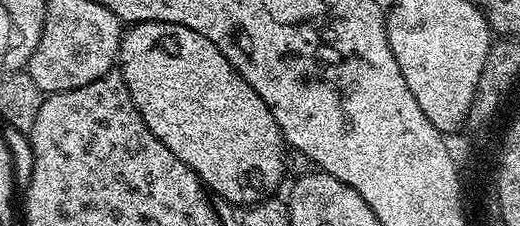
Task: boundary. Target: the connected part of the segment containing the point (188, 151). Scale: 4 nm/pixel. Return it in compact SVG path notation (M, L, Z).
M137 22L128 30L131 31L128 34L126 31L122 35L119 44L117 69L122 74L125 84L129 88L129 96L133 96L133 104L141 112L149 132L153 132L153 136L157 136L157 140L161 140L161 144L165 144L165 148L169 148L169 152L173 152L173 156L177 156L177 160L181 160L181 164L189 167L216 199L218 199L217 197L224 198L225 201L232 202L235 206L250 208L255 203L272 197L278 191L275 189L278 188L279 181L285 178L283 164L285 143L277 120L273 120L273 112L269 108L269 104L265 104L265 100L261 100L261 96L257 96L257 92L253 92L253 88L249 88L249 84L245 84L243 77L233 68L233 64L229 64L229 60L225 60L225 56L221 56L217 44L205 40L205 36L201 36L201 32L193 32L193 28L185 28L181 24L169 24L168 22Z

